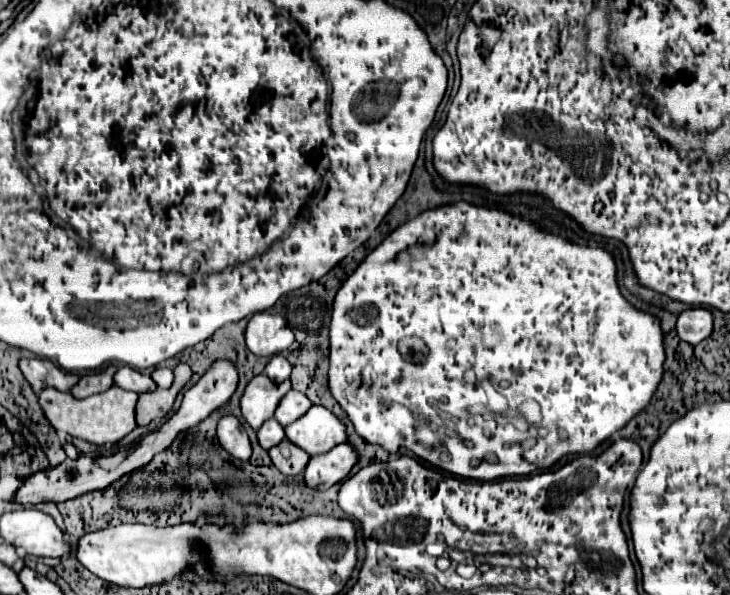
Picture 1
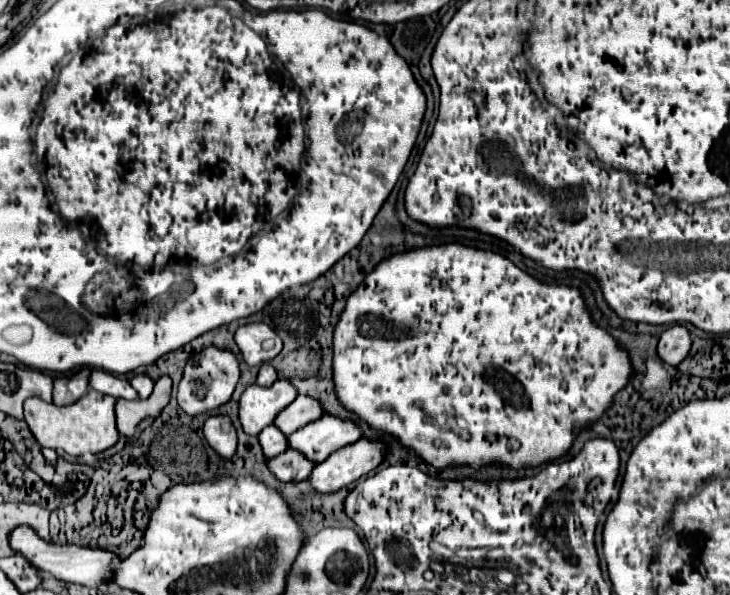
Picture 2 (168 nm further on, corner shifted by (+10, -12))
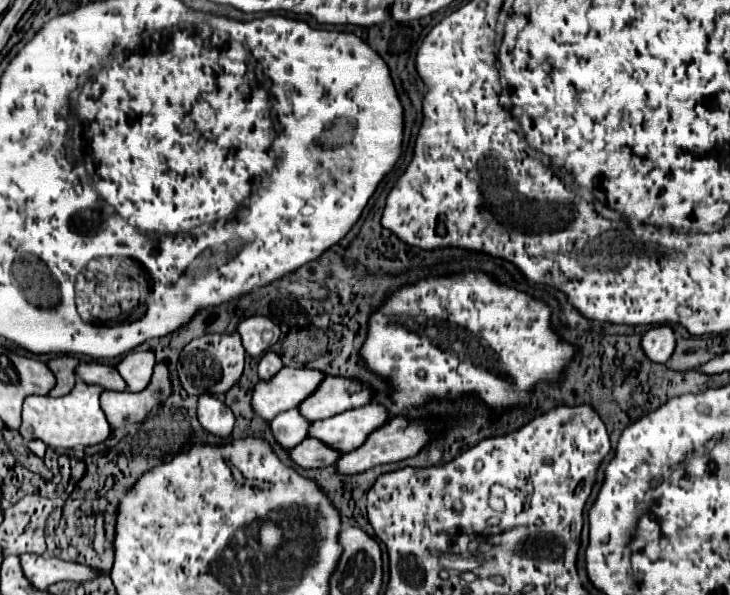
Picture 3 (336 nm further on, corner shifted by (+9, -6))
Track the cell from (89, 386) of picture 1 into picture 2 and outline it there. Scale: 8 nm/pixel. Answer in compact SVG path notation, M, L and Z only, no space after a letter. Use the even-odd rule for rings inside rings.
M83 368L77 374L55 378L55 388L53 388L53 404L57 406L69 406L81 400L89 392L89 376L91 370Z

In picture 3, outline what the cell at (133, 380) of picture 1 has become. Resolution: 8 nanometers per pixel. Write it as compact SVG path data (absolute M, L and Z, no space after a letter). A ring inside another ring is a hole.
M82 362L76 366L76 376L88 384L98 384L108 390L126 390L126 382L114 366L98 362Z

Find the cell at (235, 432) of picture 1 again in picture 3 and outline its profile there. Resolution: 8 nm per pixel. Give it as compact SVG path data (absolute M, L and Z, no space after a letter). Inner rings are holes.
M202 394L198 398L198 420L208 432L216 436L228 436L234 428L232 410L224 404L222 398L212 394Z

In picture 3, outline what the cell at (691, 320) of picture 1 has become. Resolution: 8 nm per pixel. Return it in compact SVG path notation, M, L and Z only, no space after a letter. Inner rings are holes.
M654 326L646 330L640 338L640 348L648 360L664 364L676 346L676 336L670 326Z

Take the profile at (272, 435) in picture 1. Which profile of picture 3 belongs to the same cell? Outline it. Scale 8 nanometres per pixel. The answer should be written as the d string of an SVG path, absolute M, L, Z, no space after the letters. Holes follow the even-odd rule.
M298 408L288 410L278 414L272 422L272 432L274 438L284 446L284 448L294 448L296 444L300 444L310 430L310 420L306 420Z

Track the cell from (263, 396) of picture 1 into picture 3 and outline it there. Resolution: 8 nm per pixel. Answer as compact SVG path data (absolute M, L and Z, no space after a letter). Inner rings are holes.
M282 368L272 380L258 382L252 398L254 412L264 420L300 406L324 380L324 372L312 368Z

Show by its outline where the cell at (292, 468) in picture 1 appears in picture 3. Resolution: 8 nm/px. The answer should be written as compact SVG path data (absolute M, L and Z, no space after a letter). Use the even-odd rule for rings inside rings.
M304 438L290 450L290 456L300 468L324 468L336 464L342 452L320 442L318 438Z

